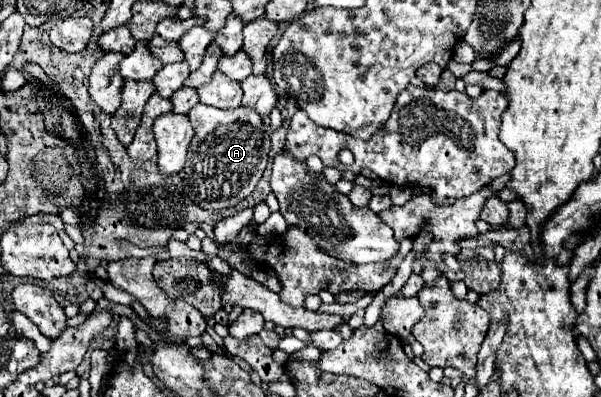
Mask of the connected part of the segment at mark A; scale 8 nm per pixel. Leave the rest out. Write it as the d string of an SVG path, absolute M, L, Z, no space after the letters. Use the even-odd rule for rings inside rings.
M198 103L188 113L196 127L196 139L192 139L186 163L198 163L198 171L186 165L184 175L184 205L188 223L200 223L202 211L224 211L238 205L248 197L260 181L270 151L270 135L262 123L262 117L252 107L218 109ZM198 173L198 175L196 175Z

